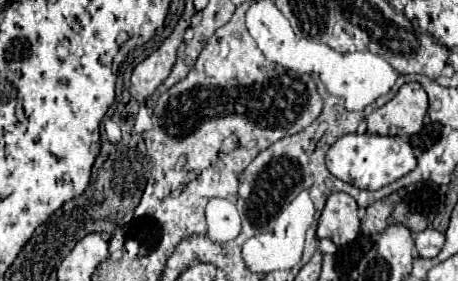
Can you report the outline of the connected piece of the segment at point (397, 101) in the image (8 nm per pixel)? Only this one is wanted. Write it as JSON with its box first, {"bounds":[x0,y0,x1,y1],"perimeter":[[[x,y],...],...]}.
{"bounds":[365,82,427,136],"perimeter":[[[407,82],[381,108],[373,110],[365,122],[371,134],[381,136],[411,136],[423,128],[427,112],[427,94],[419,82]]]}

